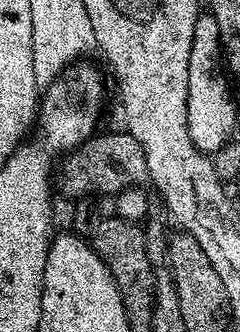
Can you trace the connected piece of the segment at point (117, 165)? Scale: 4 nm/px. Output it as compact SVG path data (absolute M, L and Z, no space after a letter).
M126 131L102 133L91 137L84 145L66 154L65 159L58 162L58 192L60 189L70 199L102 195L101 193L114 195L122 189L142 186L148 180L145 151L141 143L137 143L137 139L133 139L133 135Z

